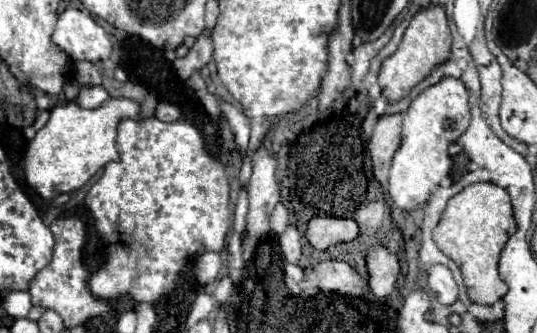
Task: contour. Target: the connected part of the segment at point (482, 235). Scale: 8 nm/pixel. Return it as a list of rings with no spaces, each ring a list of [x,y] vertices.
[[[491,182],[471,184],[447,202],[441,222],[433,230],[433,240],[439,250],[461,268],[467,294],[473,302],[491,306],[505,296],[507,284],[497,272],[497,262],[505,242],[515,230],[511,198],[503,188]]]

